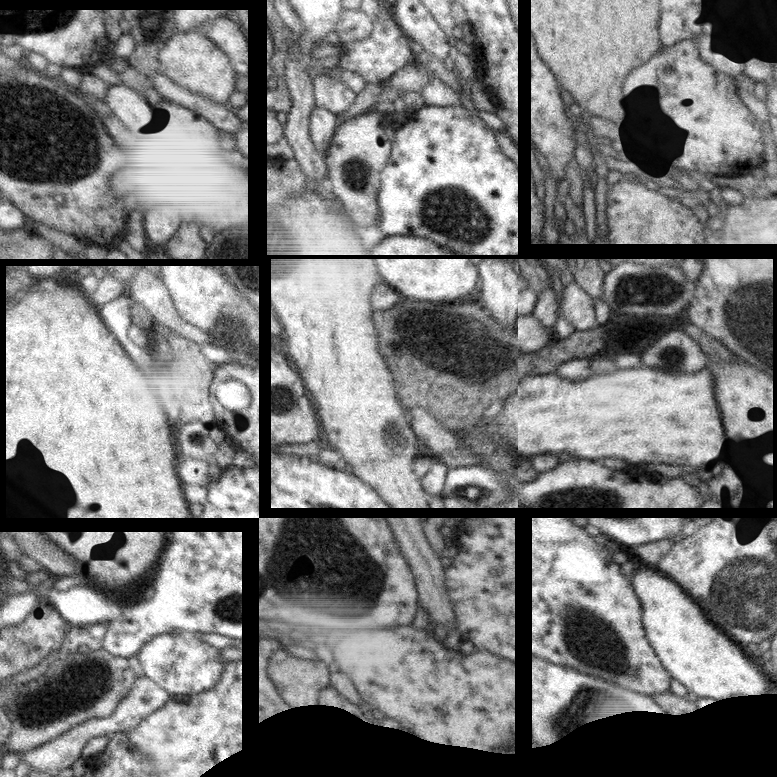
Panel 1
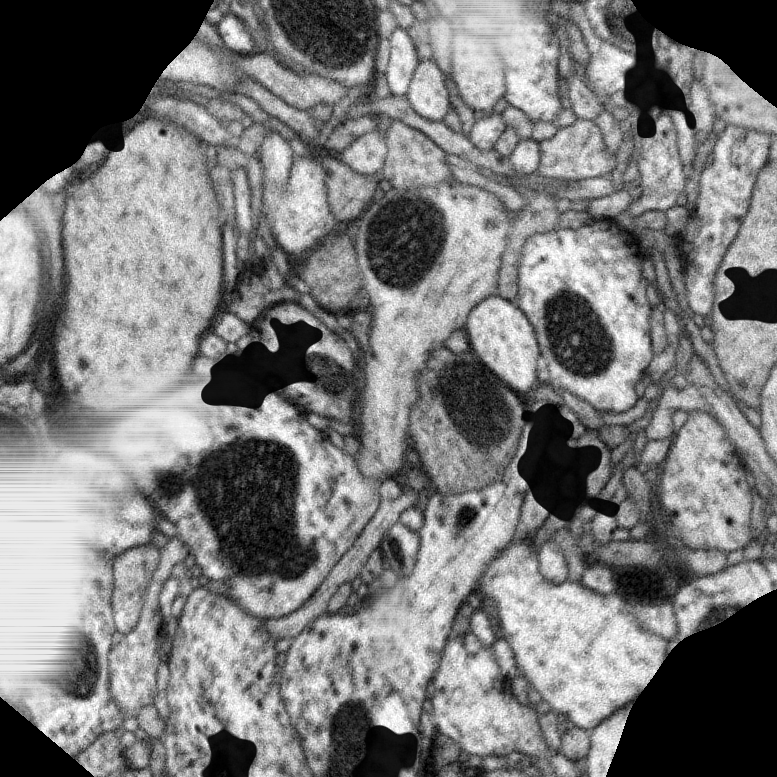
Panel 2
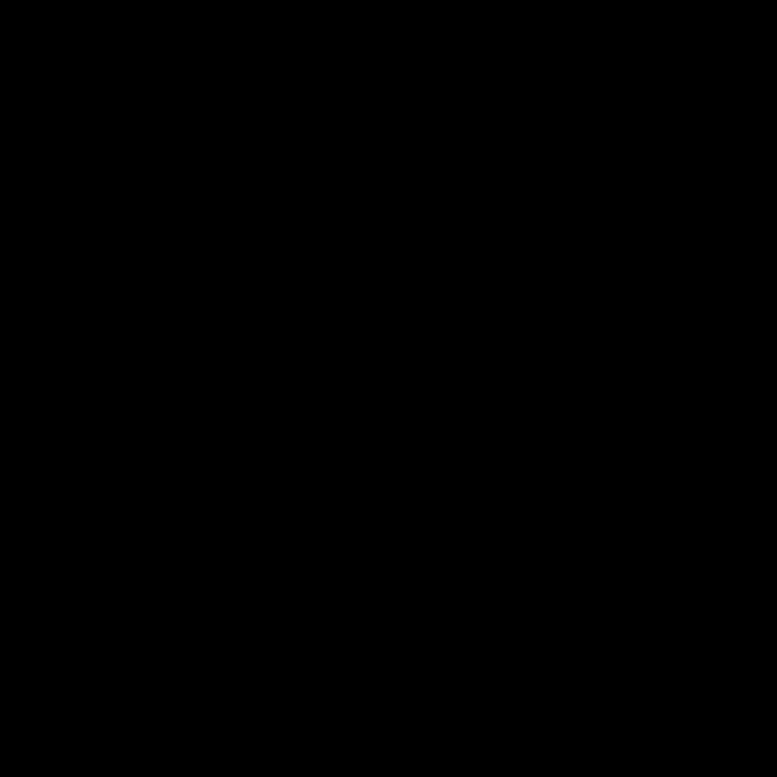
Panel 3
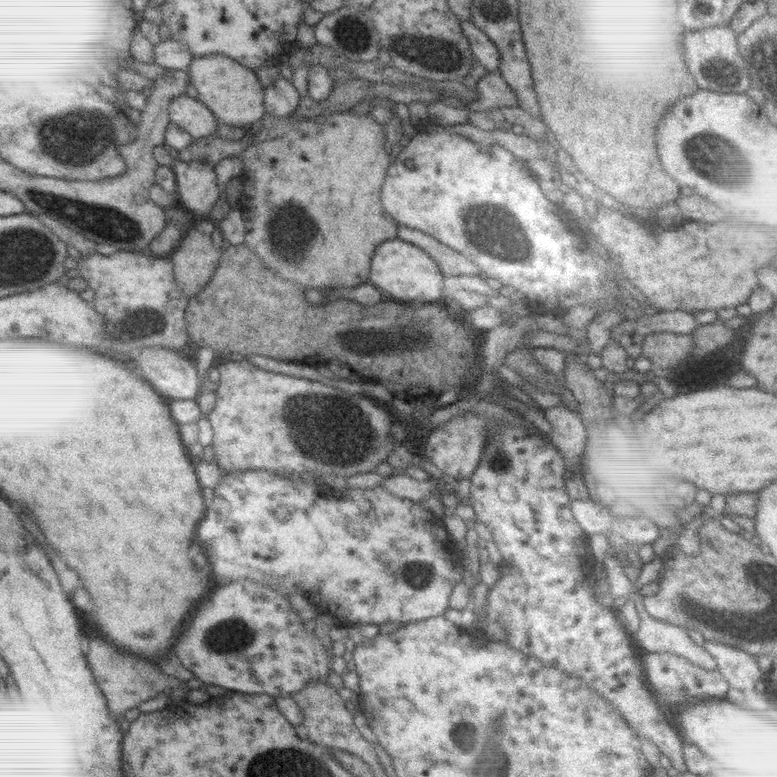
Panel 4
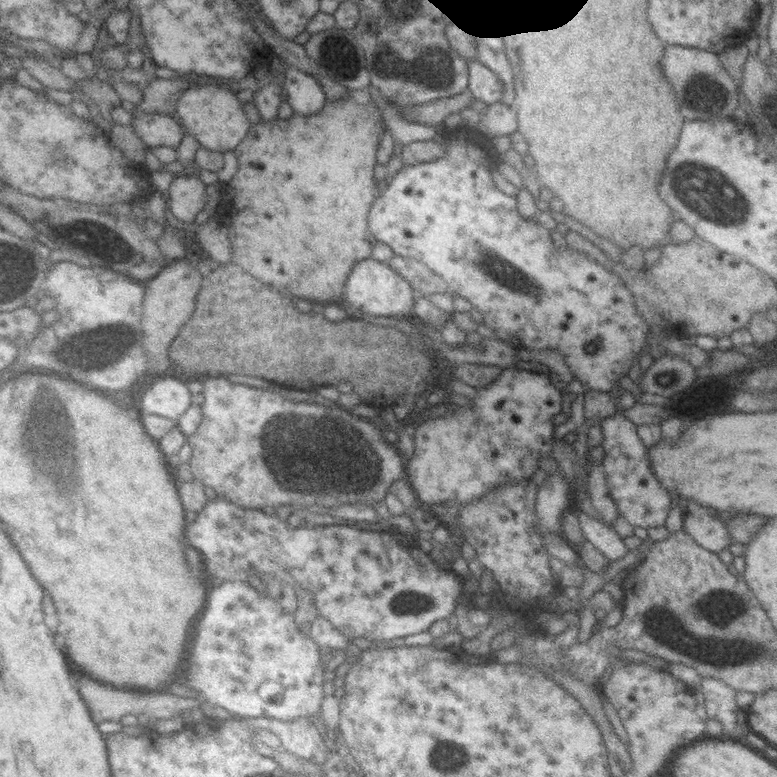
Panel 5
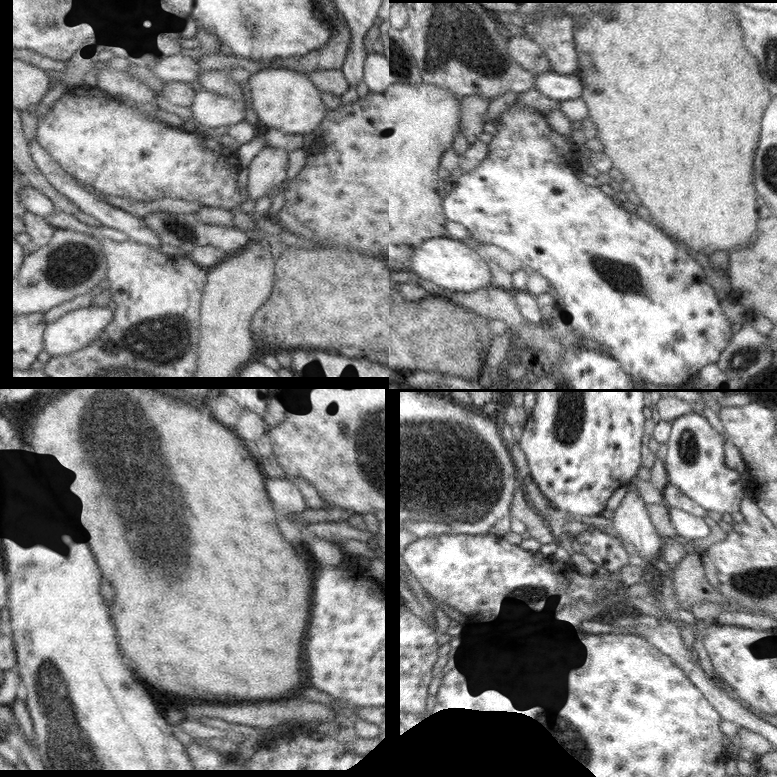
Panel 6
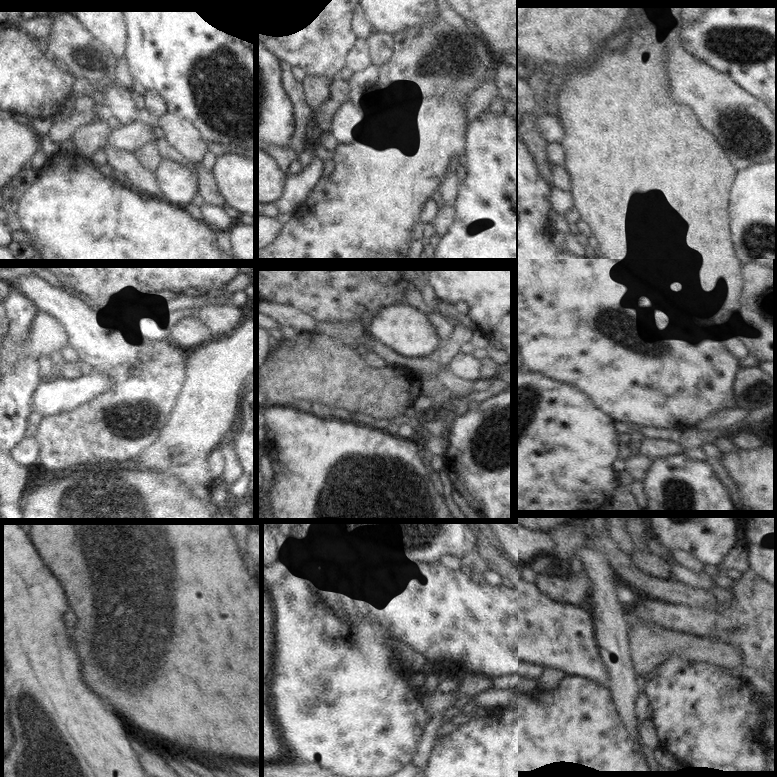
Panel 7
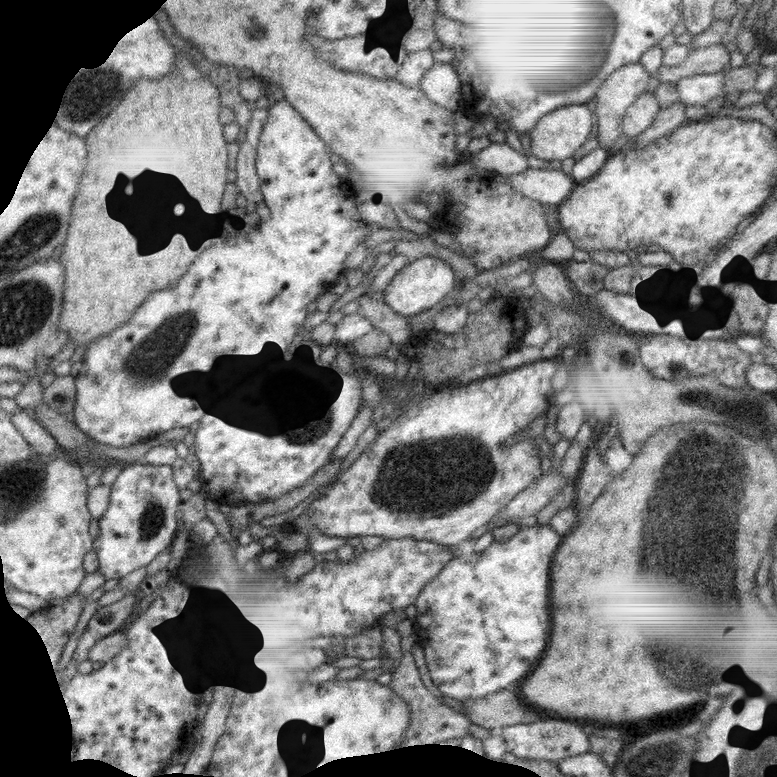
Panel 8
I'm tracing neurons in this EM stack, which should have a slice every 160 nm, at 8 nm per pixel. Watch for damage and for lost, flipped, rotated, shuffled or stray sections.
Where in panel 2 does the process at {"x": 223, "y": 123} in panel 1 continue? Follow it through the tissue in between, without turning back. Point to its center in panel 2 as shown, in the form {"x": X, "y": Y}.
{"x": 440, "y": 31}

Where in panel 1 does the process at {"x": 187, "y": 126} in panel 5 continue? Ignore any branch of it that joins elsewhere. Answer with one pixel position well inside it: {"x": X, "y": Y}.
{"x": 191, "y": 61}

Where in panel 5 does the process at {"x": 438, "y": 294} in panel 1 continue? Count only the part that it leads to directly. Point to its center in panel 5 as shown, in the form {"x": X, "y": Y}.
{"x": 374, "y": 287}

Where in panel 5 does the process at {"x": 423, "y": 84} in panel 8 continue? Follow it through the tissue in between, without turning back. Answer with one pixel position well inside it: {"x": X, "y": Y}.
{"x": 306, "y": 97}

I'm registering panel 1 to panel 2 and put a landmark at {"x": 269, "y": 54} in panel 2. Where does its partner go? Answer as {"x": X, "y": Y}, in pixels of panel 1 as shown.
{"x": 38, "y": 212}

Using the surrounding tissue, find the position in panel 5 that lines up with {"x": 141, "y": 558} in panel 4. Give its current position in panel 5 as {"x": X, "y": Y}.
{"x": 116, "y": 574}

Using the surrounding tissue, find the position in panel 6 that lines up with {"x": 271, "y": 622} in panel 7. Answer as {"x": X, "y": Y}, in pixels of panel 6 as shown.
{"x": 314, "y": 572}

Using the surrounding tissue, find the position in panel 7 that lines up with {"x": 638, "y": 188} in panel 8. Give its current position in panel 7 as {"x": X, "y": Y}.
{"x": 165, "y": 246}

